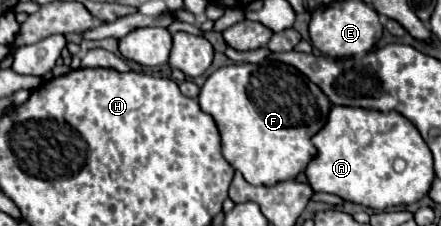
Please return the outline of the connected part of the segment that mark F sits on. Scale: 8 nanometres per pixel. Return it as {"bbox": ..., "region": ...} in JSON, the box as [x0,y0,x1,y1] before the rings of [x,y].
{"bbox":[199,59,331,187],"region":[[[273,59],[217,69],[201,87],[199,105],[217,123],[229,165],[251,185],[265,187],[295,179],[307,169],[317,155],[311,137],[323,129],[331,111],[331,101],[311,79]]]}

